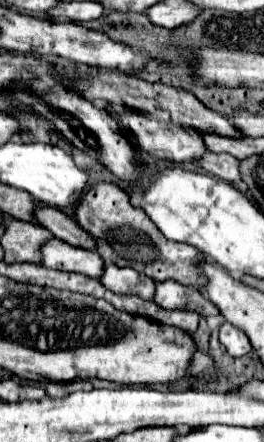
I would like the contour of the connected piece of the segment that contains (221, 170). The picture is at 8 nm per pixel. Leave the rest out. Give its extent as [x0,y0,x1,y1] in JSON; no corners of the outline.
[198,152,240,184]

